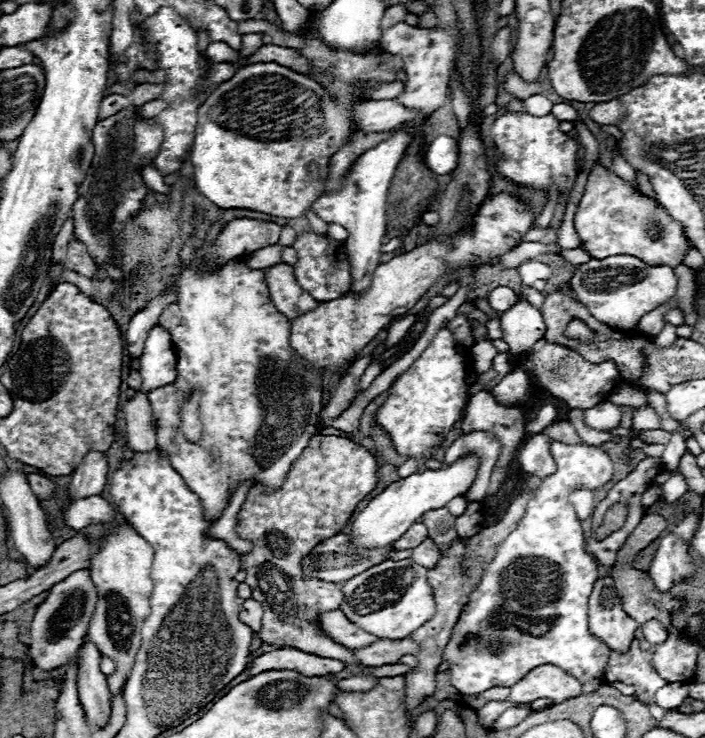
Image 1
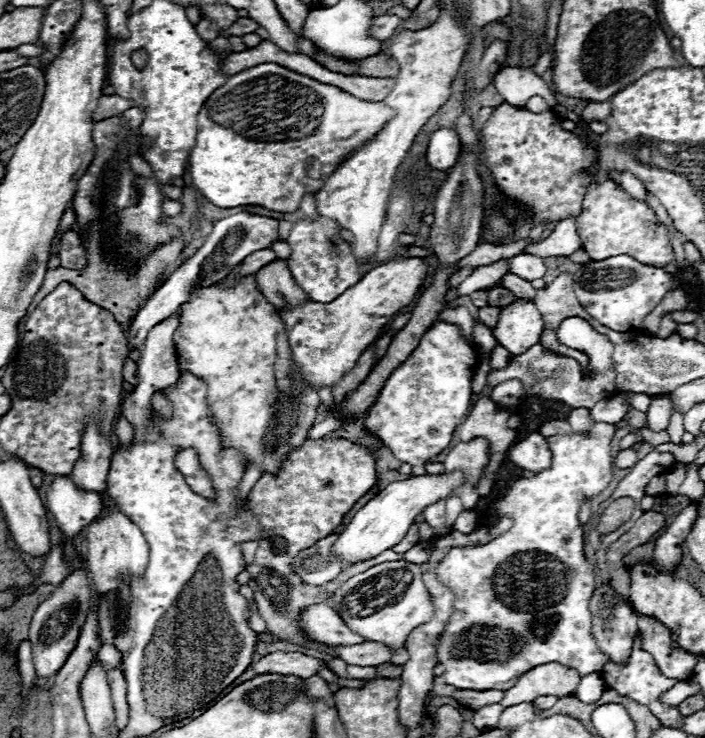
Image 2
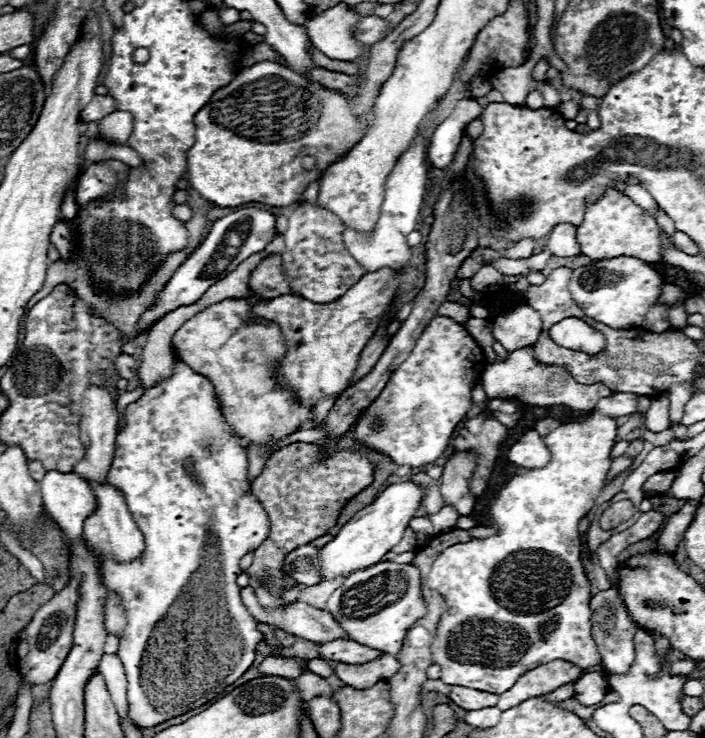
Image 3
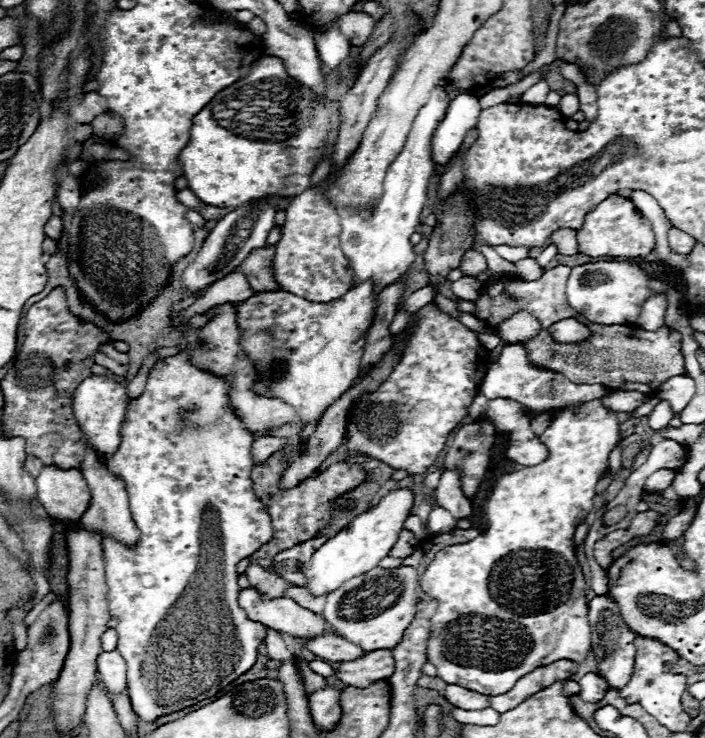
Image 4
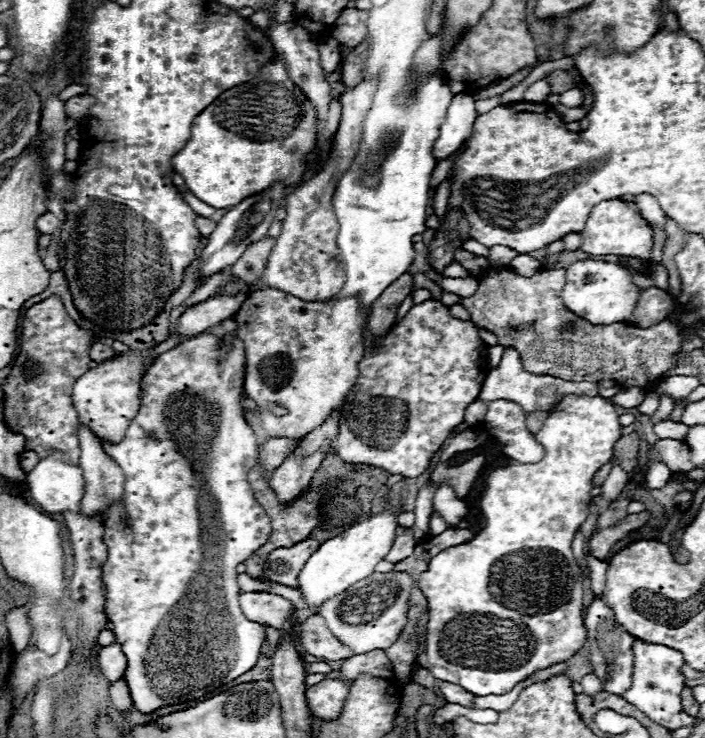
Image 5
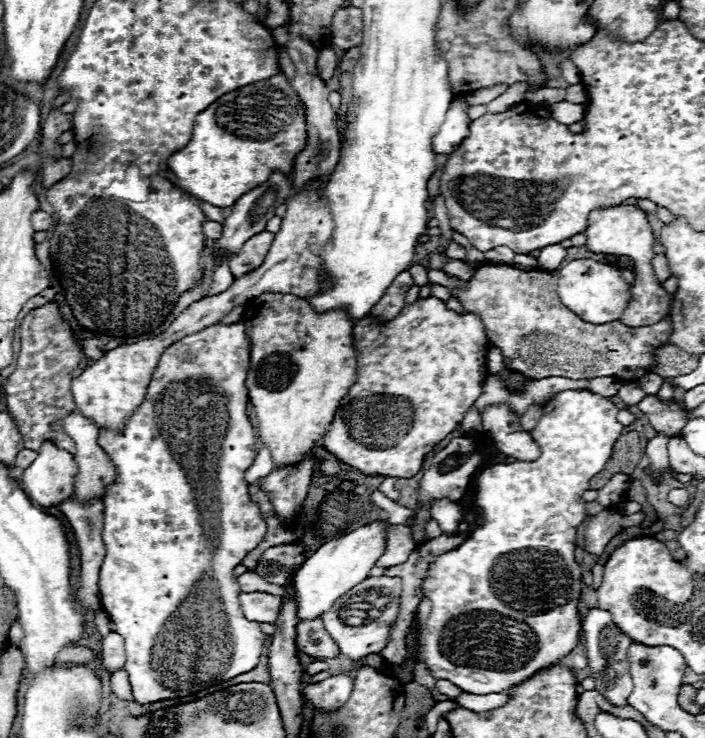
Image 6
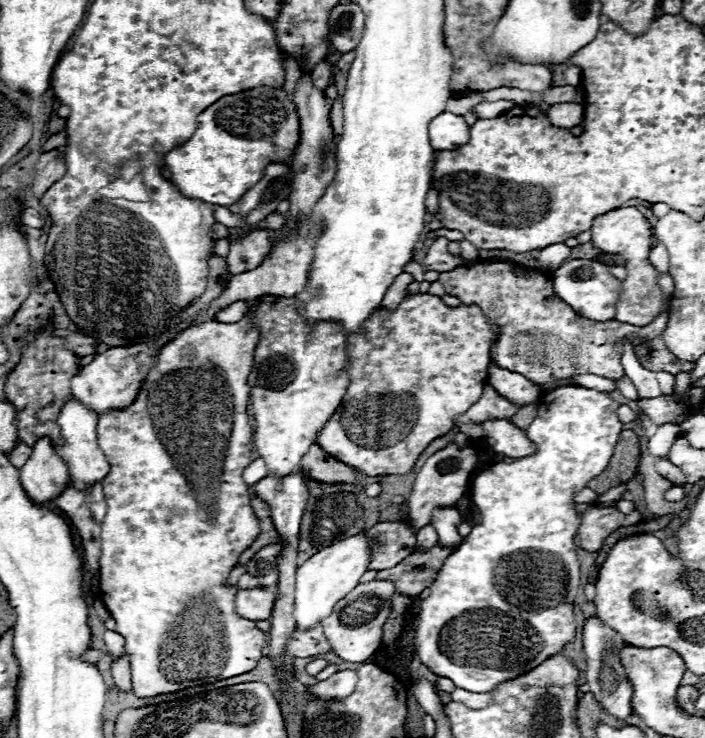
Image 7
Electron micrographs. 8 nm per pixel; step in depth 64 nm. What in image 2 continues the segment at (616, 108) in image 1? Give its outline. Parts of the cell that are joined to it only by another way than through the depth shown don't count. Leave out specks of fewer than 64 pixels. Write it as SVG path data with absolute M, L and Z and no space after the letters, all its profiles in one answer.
M592 102L584 108L582 112L582 120L584 122L590 122L590 120L602 120L610 114L610 104L608 102Z

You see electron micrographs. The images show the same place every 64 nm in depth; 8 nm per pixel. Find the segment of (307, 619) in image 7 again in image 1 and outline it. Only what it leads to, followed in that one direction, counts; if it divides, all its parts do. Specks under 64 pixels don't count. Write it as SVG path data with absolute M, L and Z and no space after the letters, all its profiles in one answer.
M460 458L452 466L444 466L440 470L426 470L422 474L412 474L408 478L392 482L382 494L370 500L370 504L354 518L348 532L350 548L374 550L374 548L384 548L394 544L398 538L402 538L402 534L406 534L406 530L414 524L414 520L418 520L424 512L442 508L454 496L462 496L472 486L476 478L476 470L478 470L478 460Z

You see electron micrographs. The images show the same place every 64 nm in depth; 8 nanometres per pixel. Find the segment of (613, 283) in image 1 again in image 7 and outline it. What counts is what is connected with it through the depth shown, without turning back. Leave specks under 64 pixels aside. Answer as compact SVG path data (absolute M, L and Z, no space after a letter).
M568 260L558 270L552 272L552 284L558 298L562 298L568 306L574 308L584 318L606 322L616 316L616 302L620 280L614 278L608 268L594 260Z

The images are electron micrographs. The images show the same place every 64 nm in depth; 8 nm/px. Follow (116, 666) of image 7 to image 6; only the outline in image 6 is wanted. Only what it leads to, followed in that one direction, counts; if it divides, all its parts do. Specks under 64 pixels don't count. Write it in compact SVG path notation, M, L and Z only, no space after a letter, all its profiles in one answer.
M124 668L116 670L110 676L110 688L112 692L122 698L122 700L132 700L132 690L130 690L130 680L128 680L128 672Z

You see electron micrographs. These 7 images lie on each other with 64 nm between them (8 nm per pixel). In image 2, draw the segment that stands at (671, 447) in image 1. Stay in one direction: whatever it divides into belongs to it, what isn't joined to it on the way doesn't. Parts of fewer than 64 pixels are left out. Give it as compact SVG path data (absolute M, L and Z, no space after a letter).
M672 410L672 416L670 416L670 426L666 428L668 434L670 434L670 442L680 442L680 436L684 432L684 426L682 426L682 414Z

